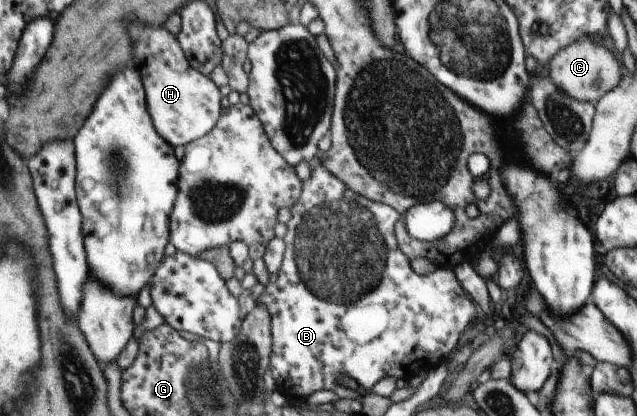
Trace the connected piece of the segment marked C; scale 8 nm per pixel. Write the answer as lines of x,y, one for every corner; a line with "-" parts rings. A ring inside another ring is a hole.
579,39
556,53
543,70
556,90
579,102
595,105
607,91
614,90
620,81
620,63
604,47
596,45
592,39

